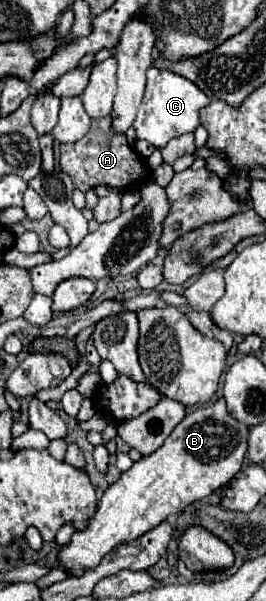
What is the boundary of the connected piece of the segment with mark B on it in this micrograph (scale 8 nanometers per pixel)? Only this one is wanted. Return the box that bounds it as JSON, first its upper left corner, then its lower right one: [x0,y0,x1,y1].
[60,399,248,575]

